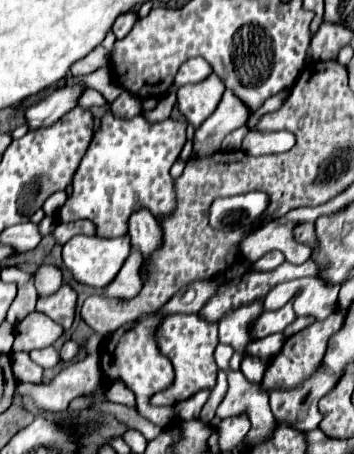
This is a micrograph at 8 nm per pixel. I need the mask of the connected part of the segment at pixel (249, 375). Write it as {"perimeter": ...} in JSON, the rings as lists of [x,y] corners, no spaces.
{"perimeter":[[[254,356],[242,360],[242,374],[246,376],[248,382],[260,382],[262,380],[262,370],[266,370],[266,360],[254,358]]]}

